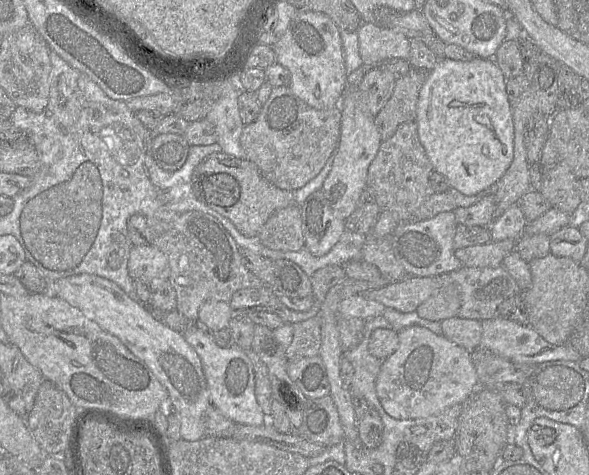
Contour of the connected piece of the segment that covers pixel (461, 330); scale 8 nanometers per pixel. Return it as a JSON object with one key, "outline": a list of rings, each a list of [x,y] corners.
{"outline":[[[452,317],[441,321],[441,328],[444,337],[470,352],[480,346],[482,321]]]}

